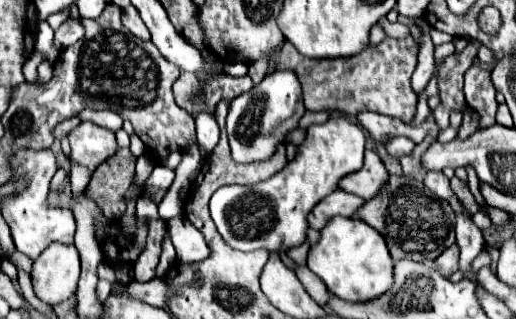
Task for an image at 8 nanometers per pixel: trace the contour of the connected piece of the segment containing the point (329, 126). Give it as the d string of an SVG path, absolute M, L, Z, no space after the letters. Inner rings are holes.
M338 115L322 125L312 125L294 161L266 181L254 185L226 185L210 199L210 213L222 239L240 251L266 249L280 255L306 241L308 213L326 195L338 189L342 177L362 169L366 133L348 117Z

